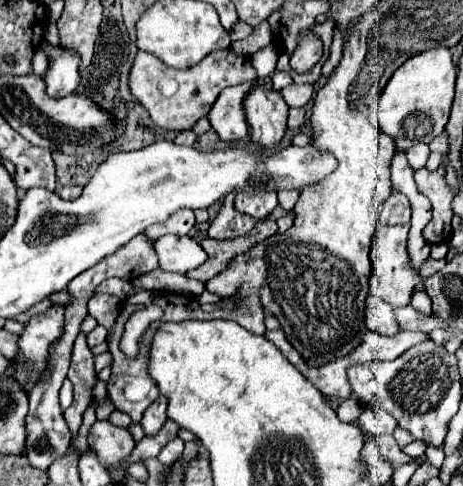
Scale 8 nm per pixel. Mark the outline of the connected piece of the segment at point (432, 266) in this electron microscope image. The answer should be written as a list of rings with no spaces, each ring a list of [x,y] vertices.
[[[427,258],[423,264],[421,264],[421,268],[419,268],[419,276],[421,278],[427,278],[427,276],[431,276],[433,272],[439,272],[441,268],[445,266],[445,260],[441,258],[441,260],[435,260],[435,258]]]

